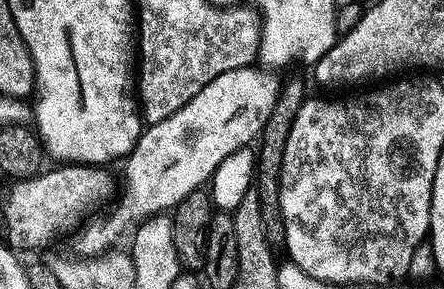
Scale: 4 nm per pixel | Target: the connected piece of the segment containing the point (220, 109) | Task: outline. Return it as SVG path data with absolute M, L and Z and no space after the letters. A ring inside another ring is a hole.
M249 66L221 75L176 115L143 132L125 162L129 191L123 195L111 217L100 227L88 228L77 239L77 256L97 258L110 253L122 233L174 211L188 196L213 180L225 159L236 151L251 148L261 138L284 83L276 78L279 76L257 69Z

